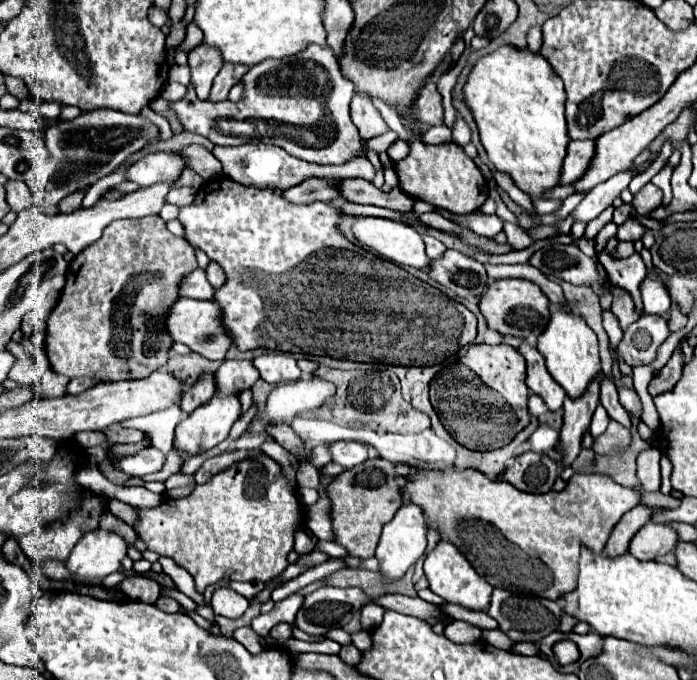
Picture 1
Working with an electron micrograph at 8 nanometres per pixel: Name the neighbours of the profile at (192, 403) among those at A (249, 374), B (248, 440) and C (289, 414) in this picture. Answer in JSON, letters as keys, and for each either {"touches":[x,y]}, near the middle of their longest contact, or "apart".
{"A":{"touches":[214,384]},"B":"apart","C":"apart"}

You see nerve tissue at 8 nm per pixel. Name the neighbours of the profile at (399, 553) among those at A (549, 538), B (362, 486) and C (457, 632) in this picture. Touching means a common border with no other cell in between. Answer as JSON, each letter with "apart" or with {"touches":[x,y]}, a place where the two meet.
{"A":{"touches":[422,510]},"B":{"touches":[382,527]},"C":"apart"}

